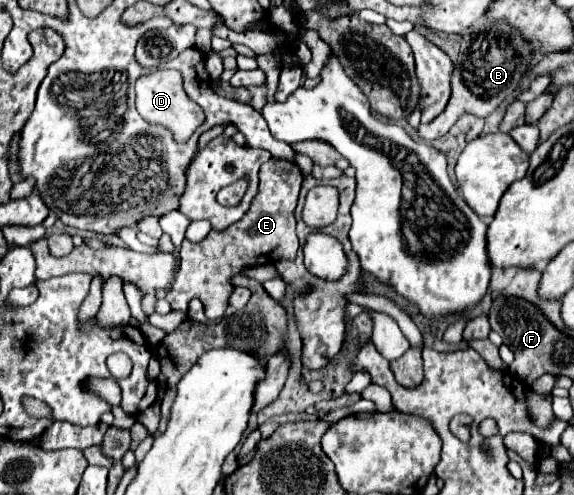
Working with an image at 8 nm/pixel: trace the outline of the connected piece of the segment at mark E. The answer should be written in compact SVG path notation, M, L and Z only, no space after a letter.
M270 158L260 168L260 192L254 198L250 210L244 218L224 232L210 232L202 242L194 244L184 240L180 248L180 272L170 292L158 292L160 298L166 298L172 310L188 310L192 298L200 298L206 308L206 318L216 320L224 314L228 306L228 296L234 290L230 278L240 274L246 266L262 266L276 264L286 258L292 260L298 252L298 236L296 236L296 220L294 208L298 200L298 192L302 186L302 172L298 164L290 160Z

